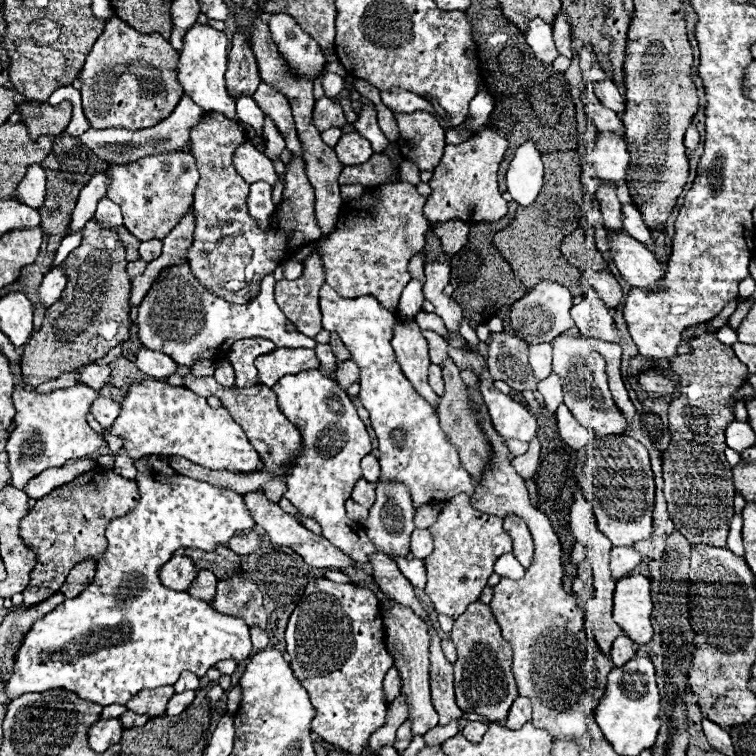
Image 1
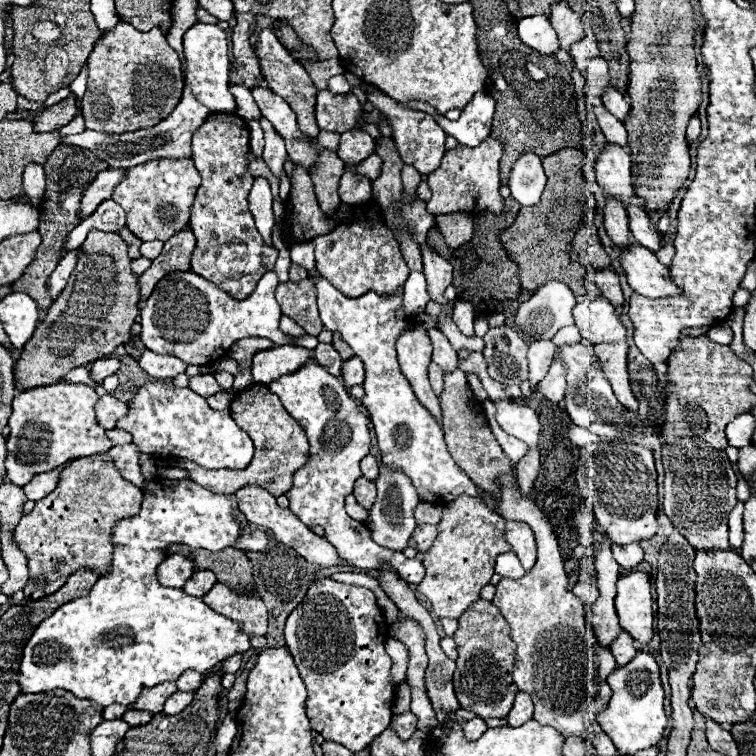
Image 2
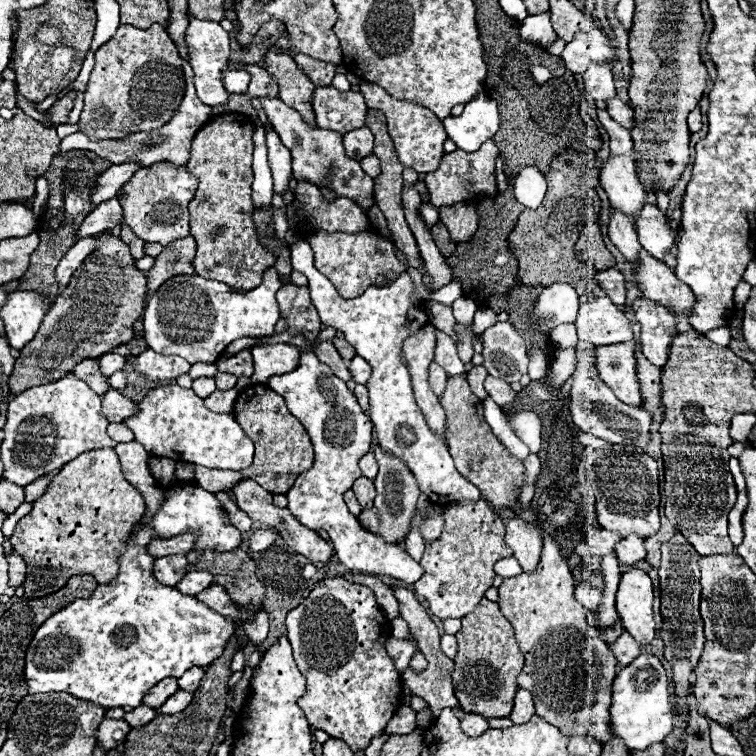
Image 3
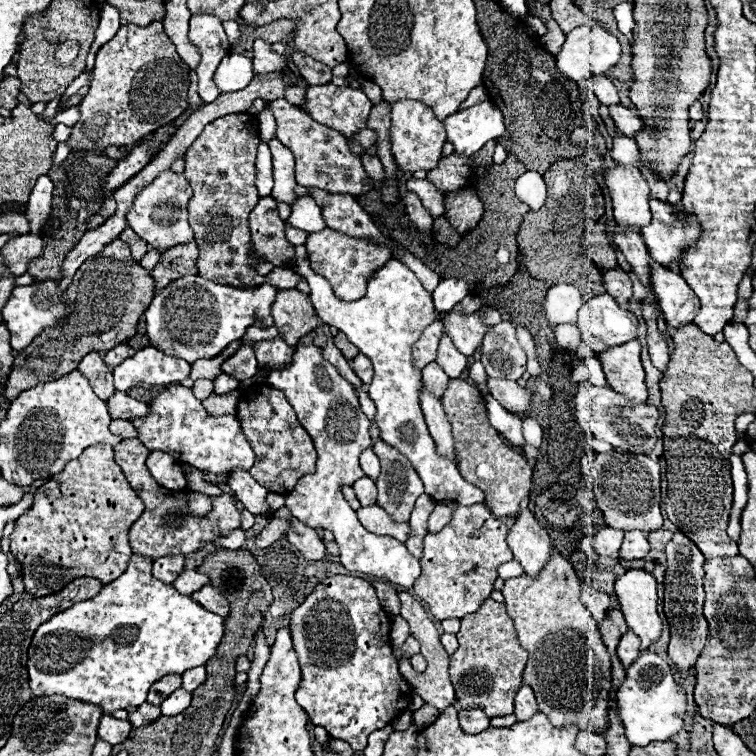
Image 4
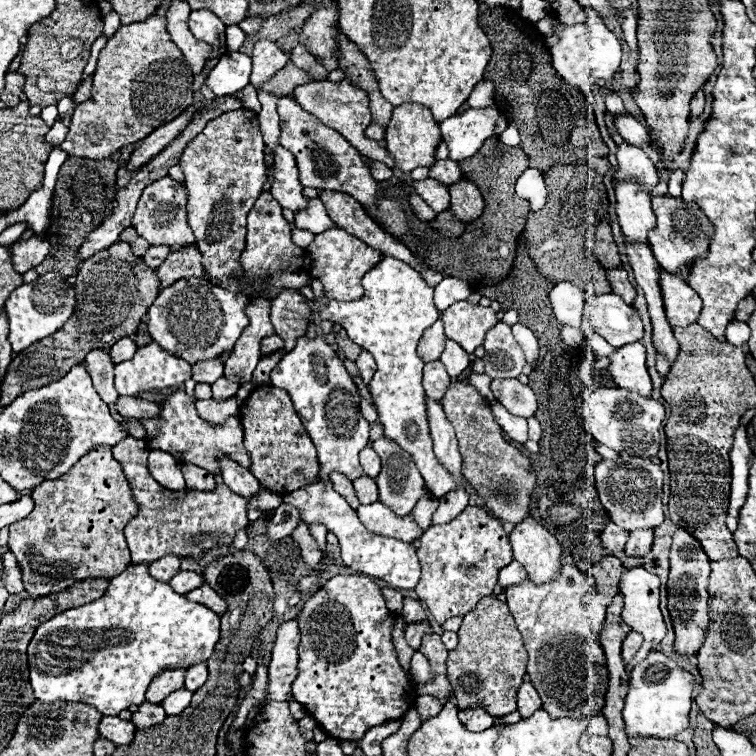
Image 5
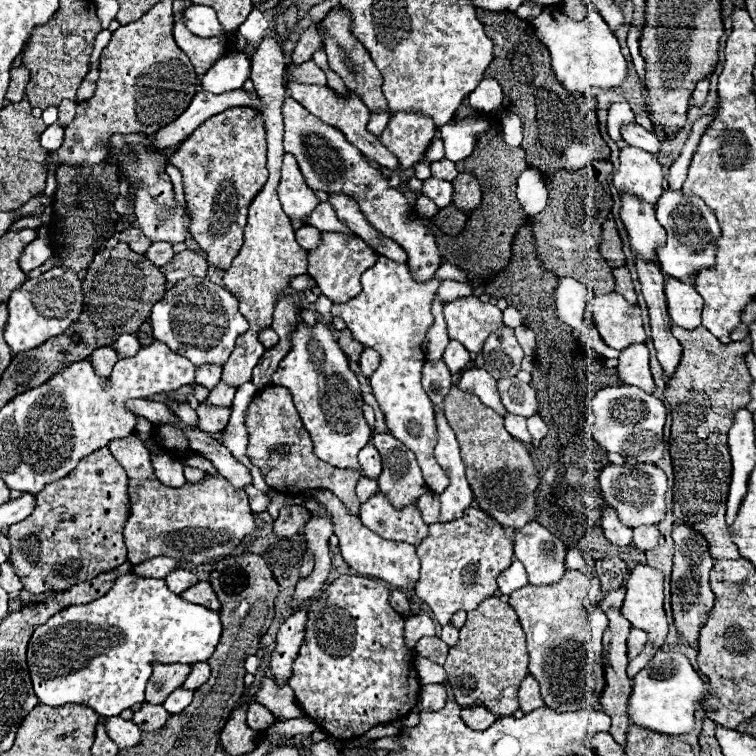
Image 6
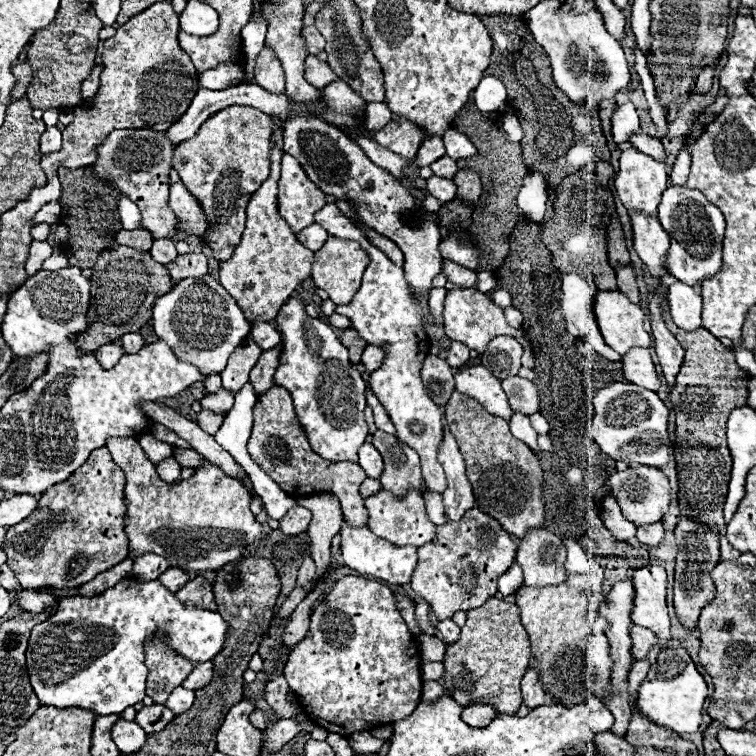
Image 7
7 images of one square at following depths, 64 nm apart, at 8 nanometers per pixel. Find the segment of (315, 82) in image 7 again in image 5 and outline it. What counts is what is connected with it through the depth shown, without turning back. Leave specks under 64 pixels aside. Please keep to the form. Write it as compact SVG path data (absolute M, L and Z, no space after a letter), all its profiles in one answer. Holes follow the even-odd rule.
M288 62L286 68L282 68L270 82L264 84L264 88L282 98L282 96L290 94L294 90L294 86L300 86L300 84L306 84L306 82L312 82L310 72L306 72L298 66L294 66L292 62Z

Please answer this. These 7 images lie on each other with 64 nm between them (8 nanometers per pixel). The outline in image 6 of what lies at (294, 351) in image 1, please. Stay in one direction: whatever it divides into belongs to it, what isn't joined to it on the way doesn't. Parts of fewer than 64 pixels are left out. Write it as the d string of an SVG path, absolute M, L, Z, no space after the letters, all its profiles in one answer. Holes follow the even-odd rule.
M264 328L264 330L260 330L258 340L260 340L260 342L264 344L264 348L268 350L268 348L272 348L272 346L278 344L278 334L276 334L272 328Z

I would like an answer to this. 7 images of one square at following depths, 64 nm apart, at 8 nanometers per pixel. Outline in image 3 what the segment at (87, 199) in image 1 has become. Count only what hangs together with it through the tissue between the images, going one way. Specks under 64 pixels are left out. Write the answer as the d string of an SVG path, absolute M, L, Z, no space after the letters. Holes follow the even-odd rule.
M126 162L126 164L112 164L112 168L108 168L100 180L98 180L98 186L94 188L94 194L92 194L92 204L100 204L104 200L110 200L116 196L116 192L134 176L136 170L140 170L142 164L140 162Z

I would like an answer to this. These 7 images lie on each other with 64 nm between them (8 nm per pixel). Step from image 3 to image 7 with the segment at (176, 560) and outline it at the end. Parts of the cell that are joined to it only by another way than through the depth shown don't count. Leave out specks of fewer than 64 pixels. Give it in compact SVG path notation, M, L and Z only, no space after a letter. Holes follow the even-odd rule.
M142 554L134 558L134 576L138 580L156 580L168 566L162 556L156 554Z

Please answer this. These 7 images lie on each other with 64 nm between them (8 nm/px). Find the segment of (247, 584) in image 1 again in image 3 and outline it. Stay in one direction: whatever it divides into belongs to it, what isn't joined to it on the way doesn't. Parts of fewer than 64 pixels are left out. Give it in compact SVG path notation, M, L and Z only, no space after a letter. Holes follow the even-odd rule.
M212 584L208 586L206 590L202 590L200 594L196 594L196 598L206 604L210 610L214 612L220 612L222 616L230 616L230 618L236 618L238 616L238 608L232 604L230 596L226 594L226 590L218 584ZM260 610L260 612L254 616L252 622L244 622L242 626L244 626L244 630L246 630L250 641L262 644L266 638L266 634L268 634L268 616L266 616L264 610Z

